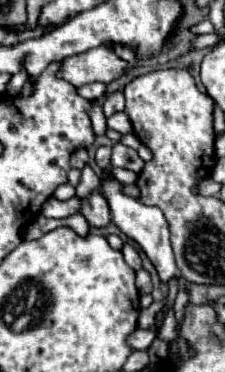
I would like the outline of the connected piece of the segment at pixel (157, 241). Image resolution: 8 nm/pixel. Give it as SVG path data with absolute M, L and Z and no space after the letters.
M105 169L105 173L107 173L107 181L103 181L101 193L103 193L105 199L109 201L109 207L111 207L111 211L113 211L113 213L111 213L111 215L113 215L113 223L115 223L129 239L133 239L133 241L145 251L145 255L147 255L147 257L151 259L151 263L155 265L161 283L169 283L169 279L179 279L179 277L181 277L181 271L179 271L179 267L177 267L177 263L175 263L175 257L173 257L173 251L171 251L169 229L167 229L167 223L165 223L163 213L161 213L157 207L143 205L143 203L139 203L137 199L123 195L123 193L121 193L121 183L111 177L109 169Z

